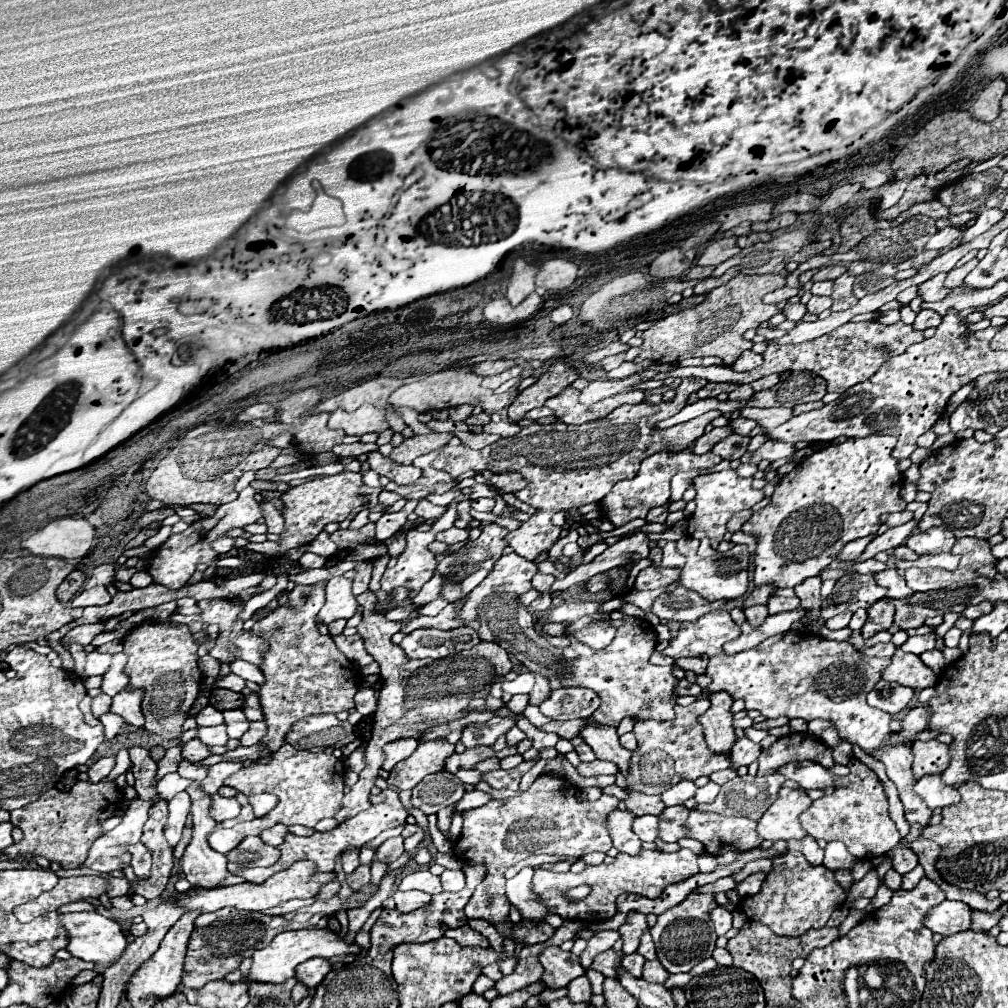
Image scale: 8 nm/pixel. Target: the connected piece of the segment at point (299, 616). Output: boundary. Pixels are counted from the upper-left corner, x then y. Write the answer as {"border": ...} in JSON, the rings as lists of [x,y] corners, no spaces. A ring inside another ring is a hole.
{"border":[[[324,583],[310,587],[296,585],[288,597],[294,609],[278,607],[252,627],[252,633],[258,633],[258,637],[266,637],[268,641],[268,653],[262,659],[262,665],[258,665],[264,673],[264,683],[258,689],[258,697],[268,731],[258,745],[264,745],[270,753],[280,749],[294,721],[308,715],[336,715],[340,711],[350,711],[354,707],[354,693],[358,691],[360,681],[358,671],[354,665],[350,669],[350,661],[338,651],[332,637],[321,635],[314,625],[314,617],[324,605]],[[302,595],[310,597],[302,599]],[[306,619],[310,621],[306,623]]]}

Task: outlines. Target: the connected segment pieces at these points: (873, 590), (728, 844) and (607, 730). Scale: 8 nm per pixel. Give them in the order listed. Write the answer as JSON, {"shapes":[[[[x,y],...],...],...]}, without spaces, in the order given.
{"shapes":[[[[844,575],[830,593],[828,599],[822,601],[822,617],[830,619],[844,611],[868,609],[876,601],[886,597],[886,589],[878,587],[874,575]]],[[[690,811],[684,821],[688,837],[700,841],[708,855],[724,855],[728,851],[740,853],[762,845],[756,833],[756,821],[748,817],[724,817],[716,813]]],[[[586,725],[582,729],[580,737],[592,747],[592,751],[598,755],[598,759],[616,763],[618,765],[618,771],[622,775],[628,773],[632,753],[620,747],[616,727],[608,727],[608,725]]]]}

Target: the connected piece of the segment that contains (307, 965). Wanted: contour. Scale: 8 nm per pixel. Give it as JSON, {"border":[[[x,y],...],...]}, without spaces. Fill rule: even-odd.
{"border":[[[310,959],[310,961],[304,961],[302,965],[298,965],[296,969],[296,979],[300,983],[304,983],[308,989],[312,987],[318,987],[320,981],[326,977],[326,973],[330,971],[332,963],[328,959]]]}

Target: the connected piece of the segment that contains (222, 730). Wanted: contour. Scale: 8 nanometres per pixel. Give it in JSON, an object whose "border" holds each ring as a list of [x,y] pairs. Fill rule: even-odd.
{"border":[[[216,725],[216,727],[198,727],[196,739],[200,739],[204,745],[226,745],[228,735],[226,735],[226,725]]]}

